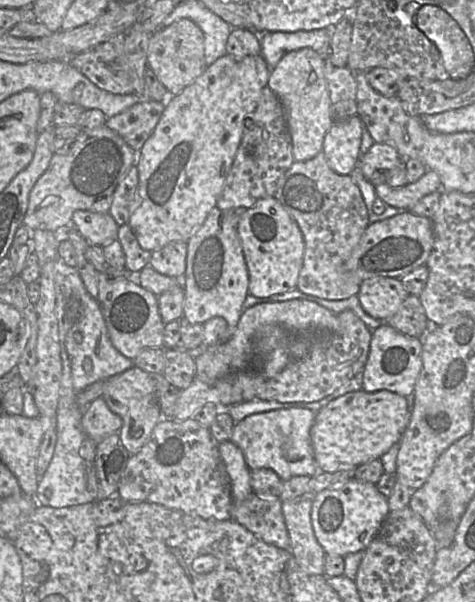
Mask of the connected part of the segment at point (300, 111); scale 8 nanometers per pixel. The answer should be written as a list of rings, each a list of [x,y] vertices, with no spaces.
[[[303,48],[286,53],[269,73],[267,86],[282,104],[295,161],[307,161],[322,152],[324,137],[334,122],[324,67],[325,59],[322,55]]]

